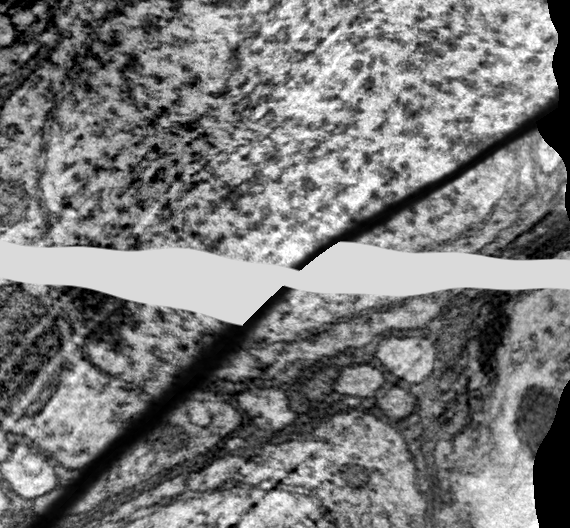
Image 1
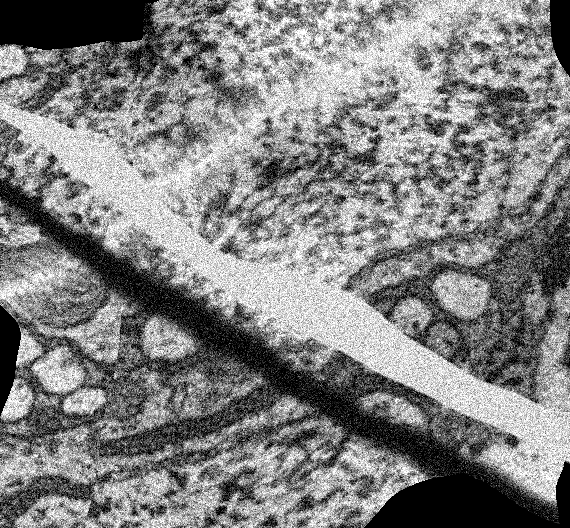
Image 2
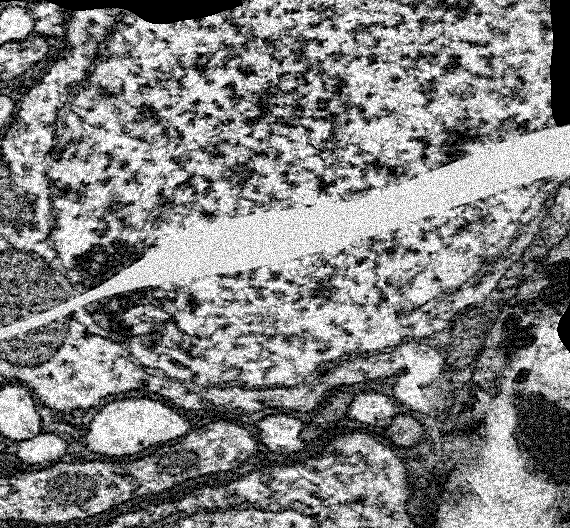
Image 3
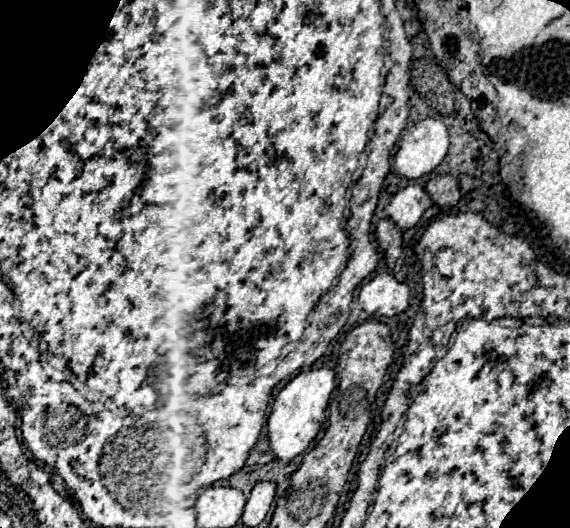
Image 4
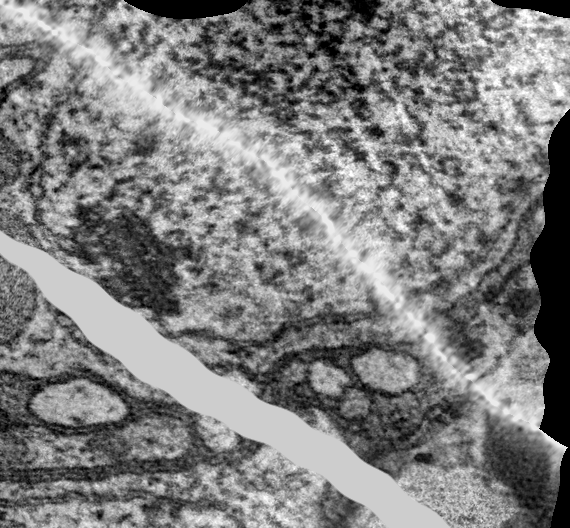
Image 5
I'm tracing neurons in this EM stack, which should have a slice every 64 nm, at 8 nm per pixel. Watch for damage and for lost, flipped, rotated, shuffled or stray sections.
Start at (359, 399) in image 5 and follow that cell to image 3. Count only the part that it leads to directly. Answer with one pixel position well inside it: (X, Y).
(404, 431)

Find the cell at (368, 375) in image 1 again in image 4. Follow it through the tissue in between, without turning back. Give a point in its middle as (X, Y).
(407, 208)

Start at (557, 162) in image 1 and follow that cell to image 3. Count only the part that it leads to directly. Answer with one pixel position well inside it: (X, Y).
(567, 204)

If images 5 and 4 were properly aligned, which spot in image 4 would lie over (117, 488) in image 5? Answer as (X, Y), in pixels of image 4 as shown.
(392, 417)

